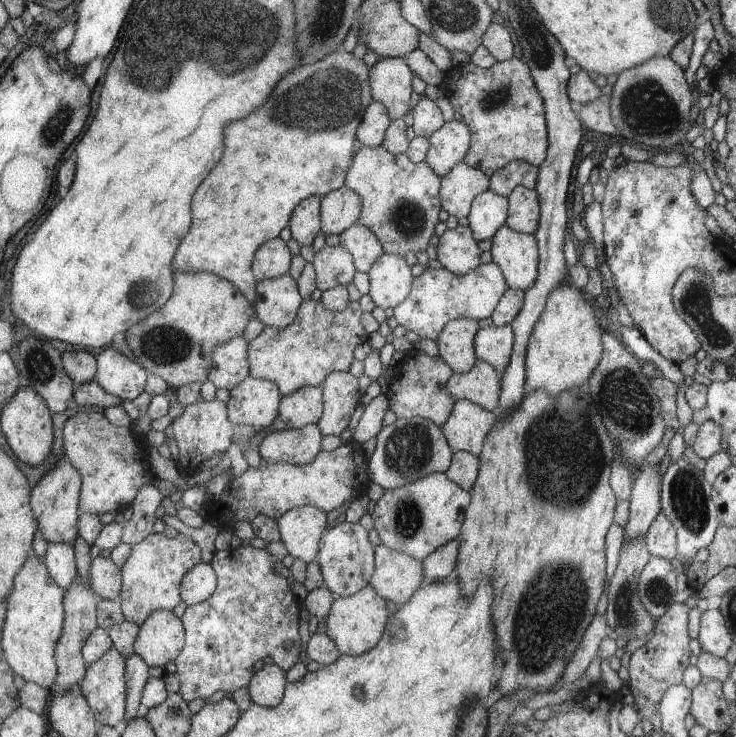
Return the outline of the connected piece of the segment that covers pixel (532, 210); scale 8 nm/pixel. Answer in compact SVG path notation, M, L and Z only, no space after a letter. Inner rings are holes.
M517 186L507 199L508 206L507 225L516 232L535 234L539 228L542 207L538 206L539 193L524 186Z

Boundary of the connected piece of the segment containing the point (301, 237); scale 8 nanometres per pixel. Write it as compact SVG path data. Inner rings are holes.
M320 197L300 202L290 220L291 237L301 246L310 246L320 232Z

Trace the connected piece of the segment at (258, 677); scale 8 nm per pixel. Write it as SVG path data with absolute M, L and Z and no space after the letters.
M274 663L265 664L252 676L251 685L247 686L248 694L252 703L274 708L283 701L288 683L285 670Z

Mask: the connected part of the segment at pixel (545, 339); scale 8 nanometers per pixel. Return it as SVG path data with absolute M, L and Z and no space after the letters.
M565 283L548 294L544 312L534 324L526 346L526 382L527 394L534 390L546 390L557 396L572 388L584 389L588 378L593 376L594 369L602 358L602 328L598 324L594 305L584 296L582 289Z

